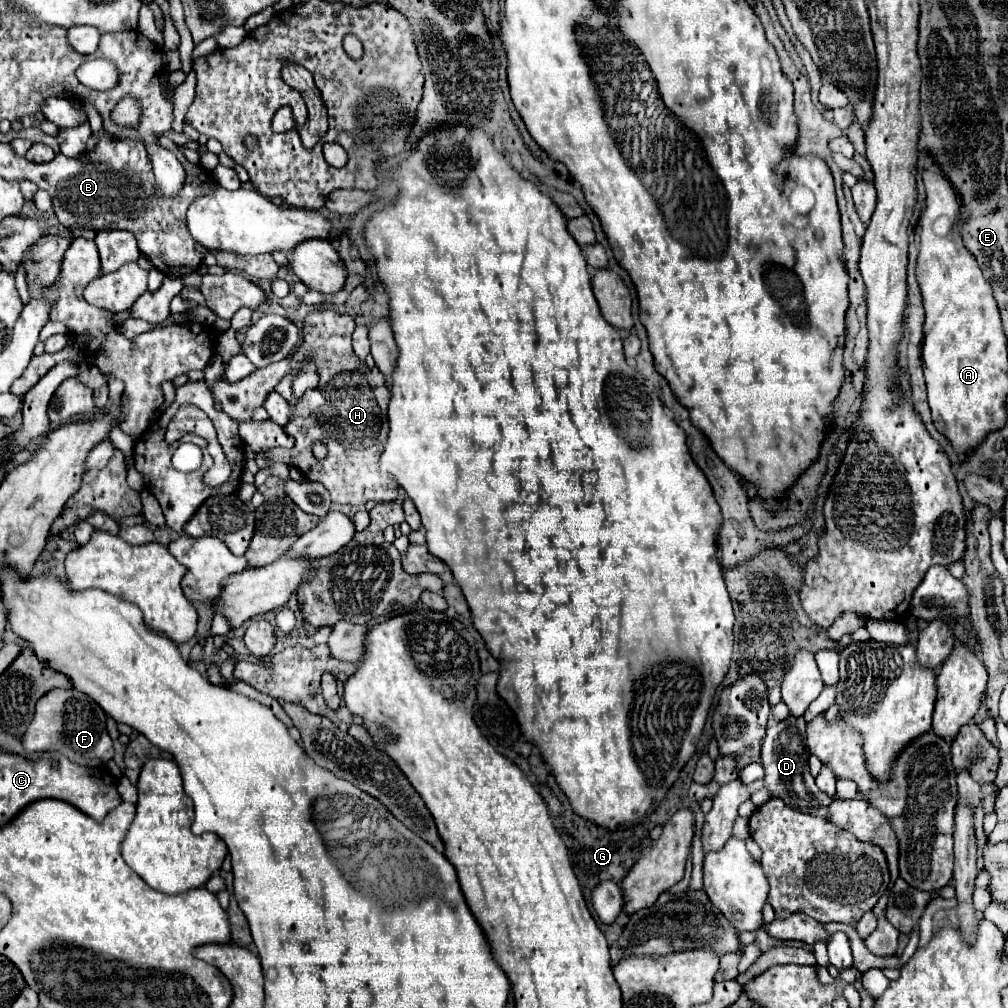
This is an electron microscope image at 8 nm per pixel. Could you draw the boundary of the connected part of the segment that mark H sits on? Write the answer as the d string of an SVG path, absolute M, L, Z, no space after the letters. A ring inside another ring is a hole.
M312 310L304 320L302 332L302 344L296 348L294 356L312 354L320 382L316 388L306 390L302 398L296 398L292 390L294 372L284 376L284 380L276 386L276 392L292 408L292 420L284 426L284 432L292 434L296 444L292 448L270 448L266 450L266 458L294 466L308 480L320 482L330 492L334 504L360 506L366 502L394 502L398 498L398 484L390 474L382 472L378 464L388 436L386 408L390 390L384 382L374 386L370 380L384 378L384 374L376 368L368 368L352 352L352 316L338 314L334 310ZM316 440L328 448L328 456L322 460L312 454L312 444Z

